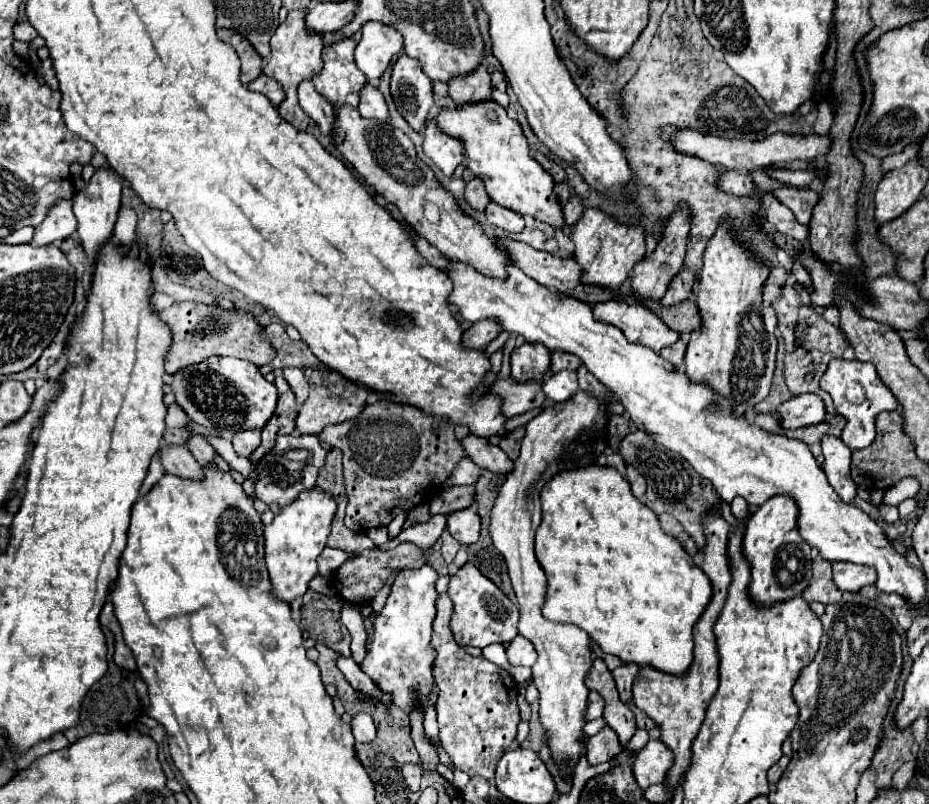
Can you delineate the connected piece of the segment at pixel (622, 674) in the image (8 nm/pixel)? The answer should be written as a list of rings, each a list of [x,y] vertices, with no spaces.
[[[618,666],[612,676],[616,680],[616,688],[620,692],[620,698],[624,704],[628,704],[632,700],[632,684],[634,684],[634,678],[640,674],[640,668],[638,666]]]

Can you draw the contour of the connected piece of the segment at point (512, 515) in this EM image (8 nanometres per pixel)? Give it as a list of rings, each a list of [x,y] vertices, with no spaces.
[[[578,390],[568,402],[546,406],[528,422],[520,456],[496,496],[490,524],[492,542],[506,558],[508,574],[520,604],[518,632],[528,638],[538,652],[538,660],[532,666],[532,680],[540,692],[540,720],[546,732],[546,744],[564,776],[572,774],[574,760],[586,748],[586,742],[580,742],[580,738],[584,736],[582,728],[586,724],[584,710],[588,696],[584,678],[592,664],[592,652],[588,650],[590,638],[584,630],[572,624],[550,622],[540,612],[546,598],[546,576],[534,556],[534,532],[540,524],[542,486],[552,480],[554,474],[596,464],[598,456],[608,448],[608,404],[606,398]]]

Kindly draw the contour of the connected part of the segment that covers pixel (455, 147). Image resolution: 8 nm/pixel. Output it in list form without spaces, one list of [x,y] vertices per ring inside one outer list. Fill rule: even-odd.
[[[430,118],[426,122],[426,132],[424,132],[424,154],[432,162],[436,162],[436,166],[446,176],[452,176],[456,166],[464,160],[464,142],[440,132],[434,120]]]

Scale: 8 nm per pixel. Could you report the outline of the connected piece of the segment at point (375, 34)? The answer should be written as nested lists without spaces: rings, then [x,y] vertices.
[[[368,22],[362,28],[362,38],[356,46],[356,66],[366,74],[368,80],[378,80],[394,56],[404,48],[400,34],[378,22]]]

